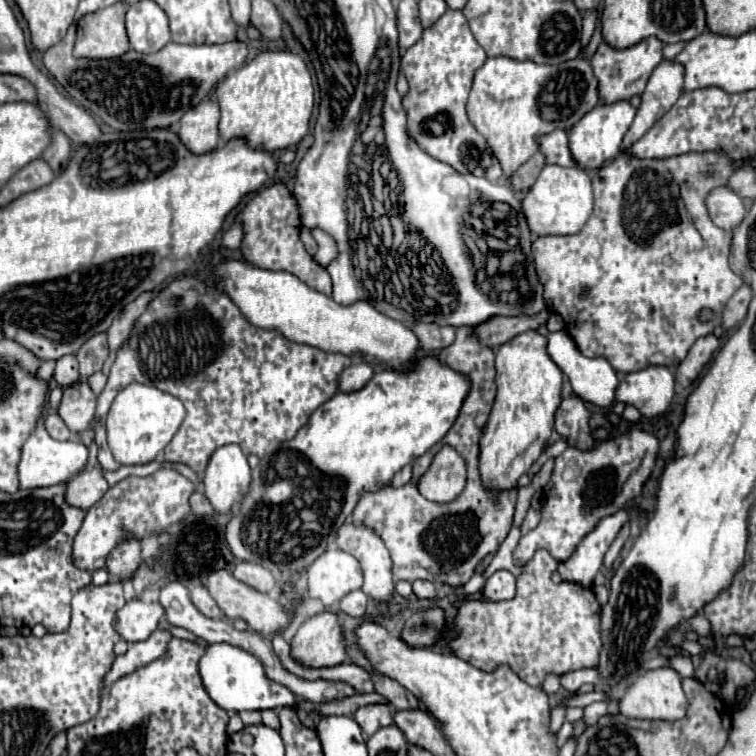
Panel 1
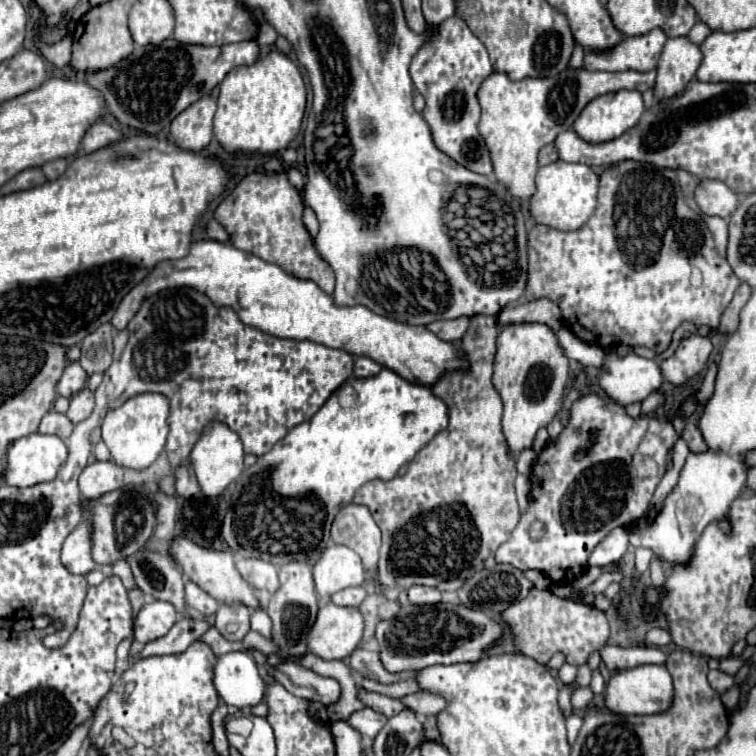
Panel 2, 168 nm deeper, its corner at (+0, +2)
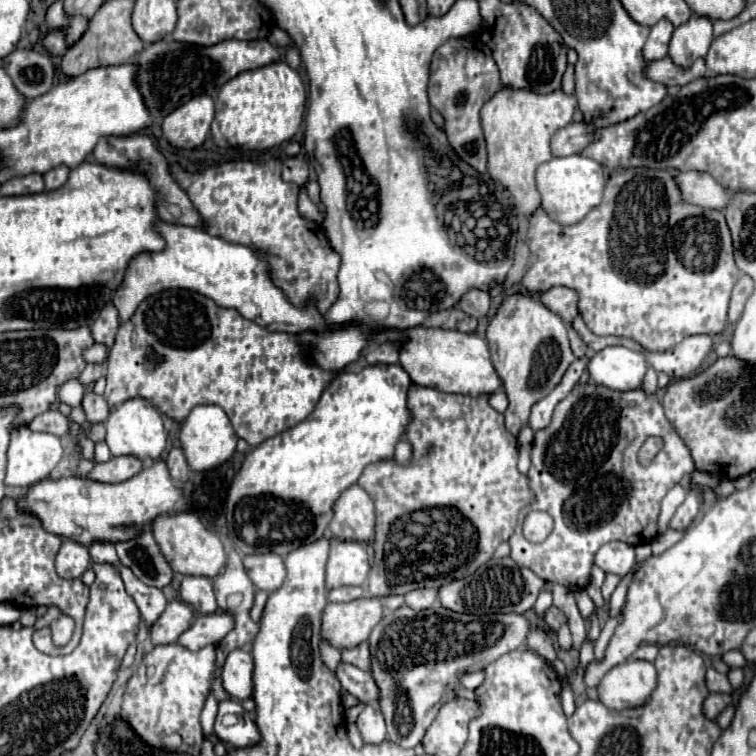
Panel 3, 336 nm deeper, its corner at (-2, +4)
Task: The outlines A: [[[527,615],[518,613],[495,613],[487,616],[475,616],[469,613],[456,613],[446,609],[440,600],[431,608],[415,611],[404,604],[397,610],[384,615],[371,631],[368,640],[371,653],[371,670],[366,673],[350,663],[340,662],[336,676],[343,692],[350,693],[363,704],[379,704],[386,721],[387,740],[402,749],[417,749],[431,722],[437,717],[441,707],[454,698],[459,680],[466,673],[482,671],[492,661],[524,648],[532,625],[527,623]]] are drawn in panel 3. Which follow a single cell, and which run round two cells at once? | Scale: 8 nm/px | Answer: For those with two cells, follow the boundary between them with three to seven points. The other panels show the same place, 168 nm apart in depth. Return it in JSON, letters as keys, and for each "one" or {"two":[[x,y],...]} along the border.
{"A":{"two":[[372,672],[371,675],[379,692],[379,703]]}}

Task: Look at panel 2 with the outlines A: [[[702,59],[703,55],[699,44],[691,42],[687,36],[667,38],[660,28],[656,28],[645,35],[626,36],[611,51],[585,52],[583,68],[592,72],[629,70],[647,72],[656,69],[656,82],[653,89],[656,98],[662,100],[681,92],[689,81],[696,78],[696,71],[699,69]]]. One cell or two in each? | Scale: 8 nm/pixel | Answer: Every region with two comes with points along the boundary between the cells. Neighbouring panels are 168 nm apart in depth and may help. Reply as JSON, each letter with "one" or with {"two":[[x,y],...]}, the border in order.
{"A":{"two":[[667,38],[662,46],[656,68]]}}

